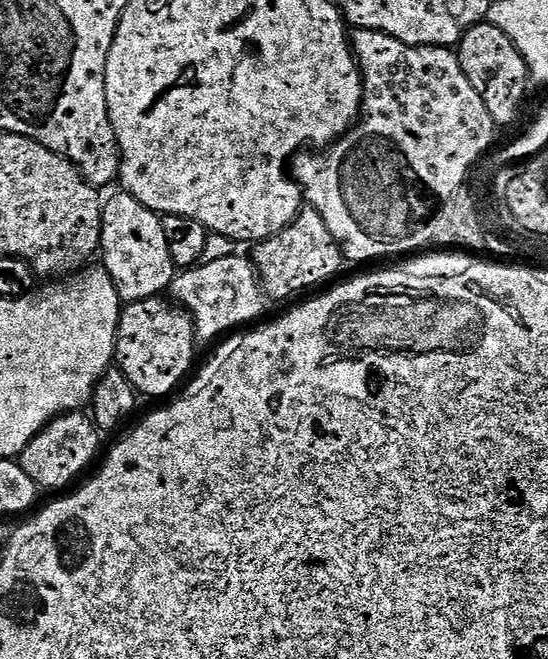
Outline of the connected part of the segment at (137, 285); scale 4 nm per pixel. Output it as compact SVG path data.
M120 190L117 191L117 196L112 196L103 201L102 211L100 213L100 250L99 255L104 256L102 260L102 267L110 274L110 278L114 282L114 286L118 290L121 301L131 302L134 300L151 300L159 297L161 294L167 293L172 287L172 281L176 279L178 275L178 269L176 263L170 258L170 246L166 246L166 234L162 234L162 219L157 213L152 212L146 206L142 206L142 202L138 202L132 196L128 195L127 192Z

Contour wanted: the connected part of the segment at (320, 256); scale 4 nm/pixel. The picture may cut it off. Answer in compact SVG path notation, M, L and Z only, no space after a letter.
M304 206L300 213L291 220L286 227L278 234L270 238L259 241L255 245L256 253L251 253L250 259L256 265L256 275L260 277L260 287L264 290L264 295L269 301L288 300L291 296L296 296L299 292L304 292L307 288L312 288L315 284L327 285L331 276L336 276L340 272L340 267L346 264L344 254L334 242L330 230L326 230L326 222L322 222L322 214L318 210Z

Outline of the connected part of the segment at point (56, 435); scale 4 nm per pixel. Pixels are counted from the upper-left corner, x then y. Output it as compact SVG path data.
M83 411L65 412L52 420L23 448L18 462L26 474L36 483L37 489L64 488L71 480L79 481L84 471L92 464L100 448L101 433L91 415Z

